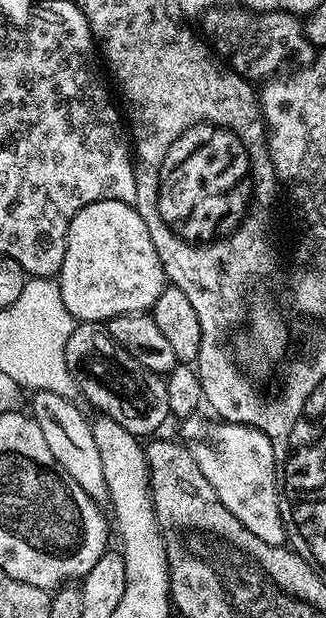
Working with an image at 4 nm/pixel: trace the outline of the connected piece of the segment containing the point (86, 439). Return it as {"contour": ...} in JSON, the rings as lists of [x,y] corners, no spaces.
{"contour":[[[37,391],[33,394],[29,412],[34,422],[40,427],[52,456],[80,487],[92,498],[99,507],[105,506],[110,500],[108,483],[104,479],[104,463],[100,463],[100,450],[96,448],[96,439],[92,439],[92,427],[88,417],[85,417],[73,404],[71,398],[56,395],[52,391]]]}

